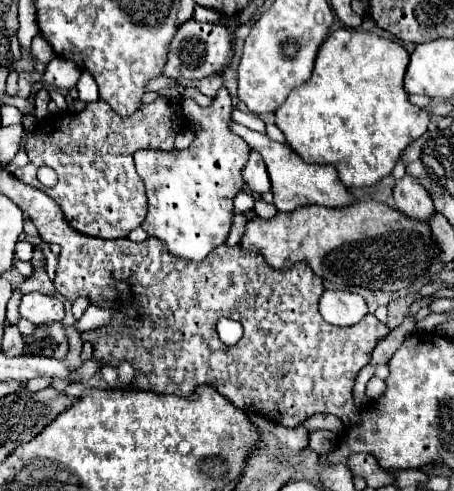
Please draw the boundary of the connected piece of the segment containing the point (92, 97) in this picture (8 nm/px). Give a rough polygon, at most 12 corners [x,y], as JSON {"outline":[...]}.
{"outline":[[89,72],[77,82],[79,100],[85,104],[97,102],[99,92]]}

